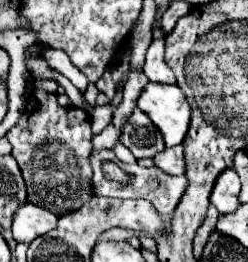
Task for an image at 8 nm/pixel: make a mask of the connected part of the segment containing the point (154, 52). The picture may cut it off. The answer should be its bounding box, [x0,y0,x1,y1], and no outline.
[144,37,176,85]

